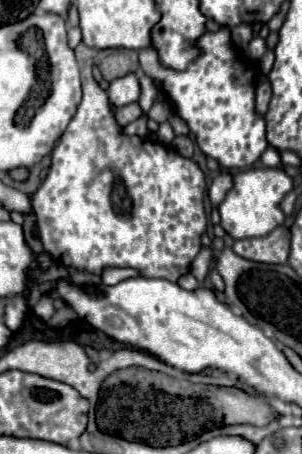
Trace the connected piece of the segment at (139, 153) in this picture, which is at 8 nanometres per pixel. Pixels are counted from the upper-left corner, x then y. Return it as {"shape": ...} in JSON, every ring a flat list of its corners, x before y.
{"shape":[[85,44,75,48,81,68,83,100,71,124,53,150,51,168,41,188,33,196,33,208,39,222,39,234,45,252,63,266,99,274,105,266,131,266,147,278,165,278,177,282,189,272,189,264,201,250,201,236,207,230,203,206,205,174,193,158,177,154,171,146,153,142,151,138,123,136,117,126,107,94,91,76,93,50]]}

